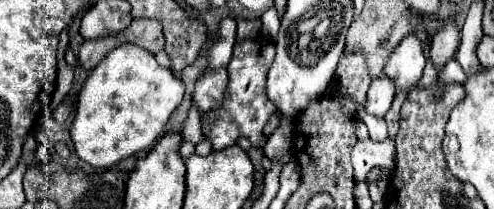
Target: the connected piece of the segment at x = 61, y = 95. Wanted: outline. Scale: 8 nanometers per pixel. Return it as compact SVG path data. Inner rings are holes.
M73 20L59 35L58 51L57 51L57 62L58 62L58 73L56 90L52 96L49 107L55 109L66 97L71 89L73 82L74 72L73 69L65 61L65 52L69 44L69 29Z

